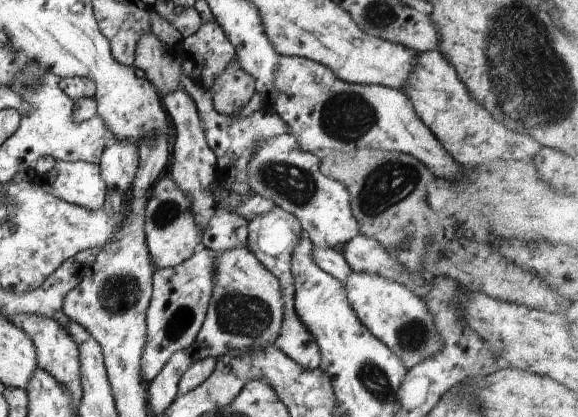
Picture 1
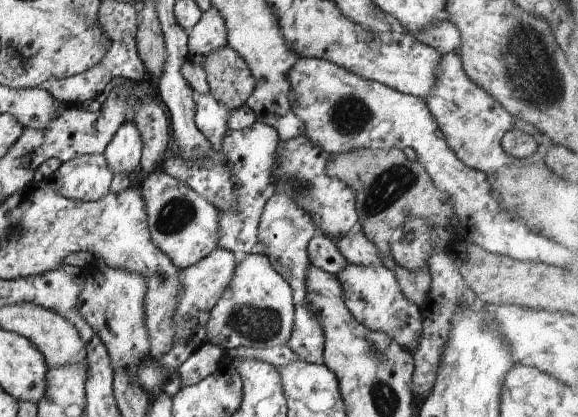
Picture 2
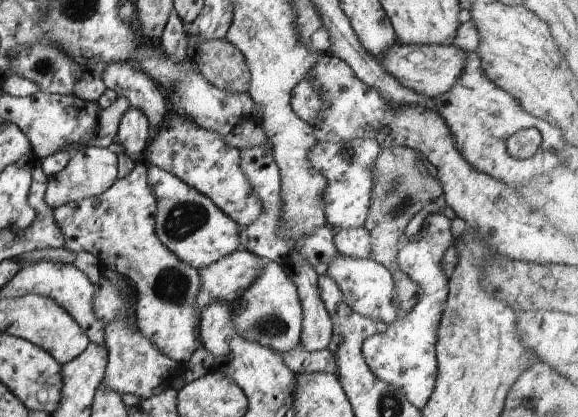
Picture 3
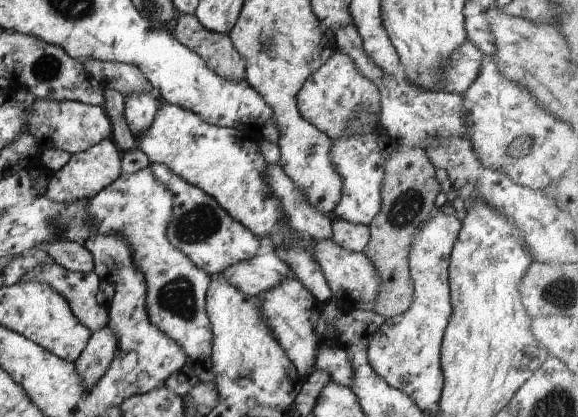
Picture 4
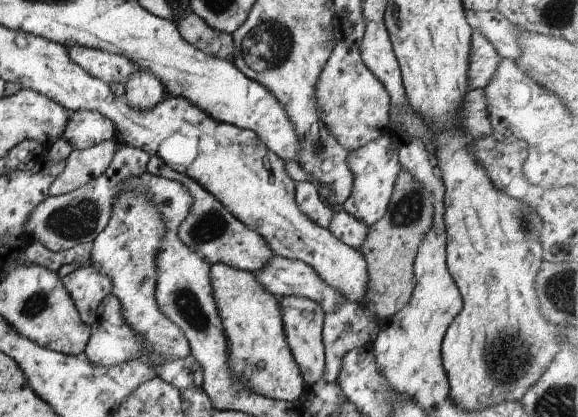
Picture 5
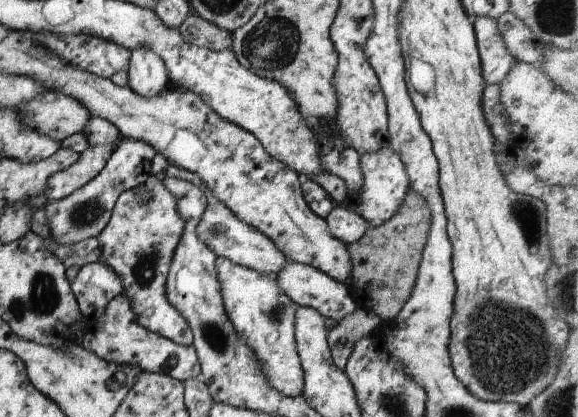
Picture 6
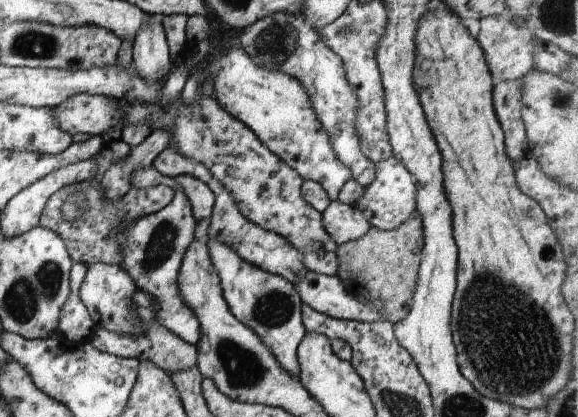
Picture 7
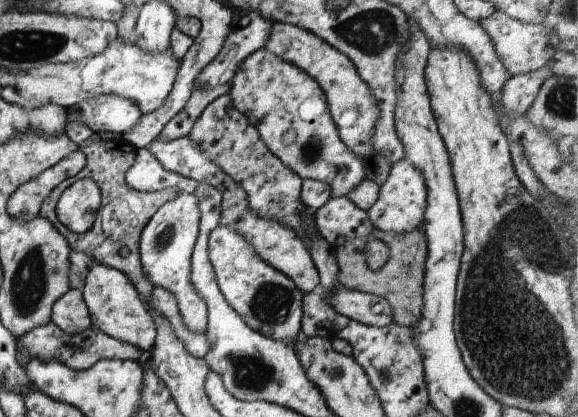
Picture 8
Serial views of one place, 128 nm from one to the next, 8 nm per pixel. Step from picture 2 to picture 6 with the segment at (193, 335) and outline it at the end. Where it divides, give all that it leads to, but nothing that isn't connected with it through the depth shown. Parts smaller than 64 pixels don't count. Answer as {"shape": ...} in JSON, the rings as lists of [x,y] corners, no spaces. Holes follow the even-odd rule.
{"shape":[[[288,261],[286,266],[276,275],[276,282],[280,290],[299,306],[308,306],[318,310],[326,319],[340,321],[345,316],[354,314],[357,309],[357,302],[353,300],[348,288],[341,282],[336,282],[325,272],[304,263]]]}

